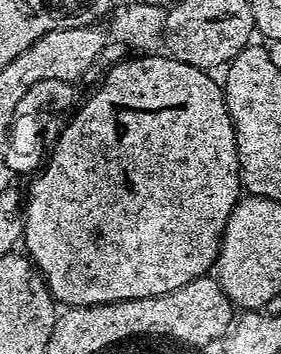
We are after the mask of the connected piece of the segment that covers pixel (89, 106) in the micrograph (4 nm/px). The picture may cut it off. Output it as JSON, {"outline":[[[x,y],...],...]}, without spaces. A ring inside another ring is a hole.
{"outline":[[[133,56],[110,66],[105,73],[106,77],[101,81],[101,86],[85,102],[82,100],[76,106],[77,114],[66,123],[65,130],[61,129],[56,134],[58,137],[53,145],[53,154],[50,157],[48,155],[47,164],[32,178],[34,181],[29,185],[29,193],[27,189],[27,200],[23,208],[23,247],[25,245],[26,249],[24,252],[44,277],[54,301],[65,307],[147,299],[163,295],[167,291],[175,291],[183,287],[183,283],[191,283],[191,279],[206,276],[216,266],[225,224],[243,193],[241,168],[237,162],[237,140],[231,115],[227,111],[224,88],[218,82],[216,85],[206,70],[176,61],[174,57]]]}

